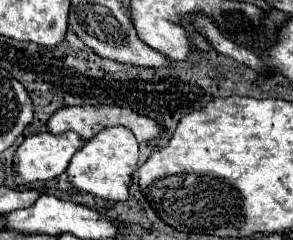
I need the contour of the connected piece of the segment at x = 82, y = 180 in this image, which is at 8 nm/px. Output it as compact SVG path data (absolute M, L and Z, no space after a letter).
M107 127L99 131L95 137L91 137L73 155L67 167L67 175L71 183L81 191L87 191L91 195L97 195L109 201L127 201L137 159L139 159L139 145L135 141L135 135L125 127Z

